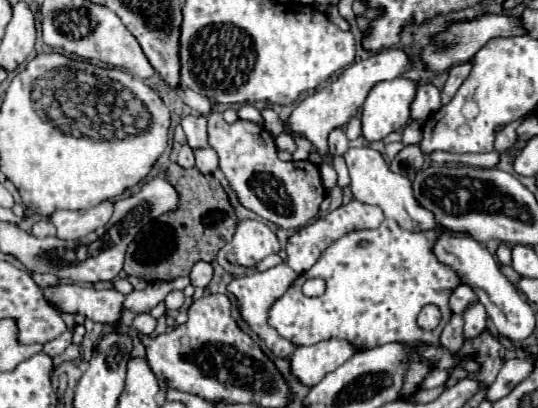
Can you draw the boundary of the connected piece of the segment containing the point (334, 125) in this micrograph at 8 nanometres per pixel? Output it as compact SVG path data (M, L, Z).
M390 49L390 51L382 51L380 55L374 55L374 57L368 57L364 61L358 61L358 63L352 63L348 65L336 81L332 81L330 85L326 85L324 89L312 93L310 97L306 97L304 101L300 101L296 105L296 109L290 113L288 121L286 121L286 127L288 131L296 133L296 135L302 135L306 137L312 147L316 147L324 157L330 157L330 165L334 165L336 173L338 173L338 185L340 187L346 187L350 183L350 175L348 175L348 169L346 169L346 163L344 163L344 157L342 155L332 155L328 151L328 135L338 129L338 127L344 127L352 115L356 115L356 111L362 107L366 95L370 93L370 89L384 81L384 79L394 79L398 75L402 75L406 69L410 67L410 61L408 61L408 55L402 51L402 49Z

